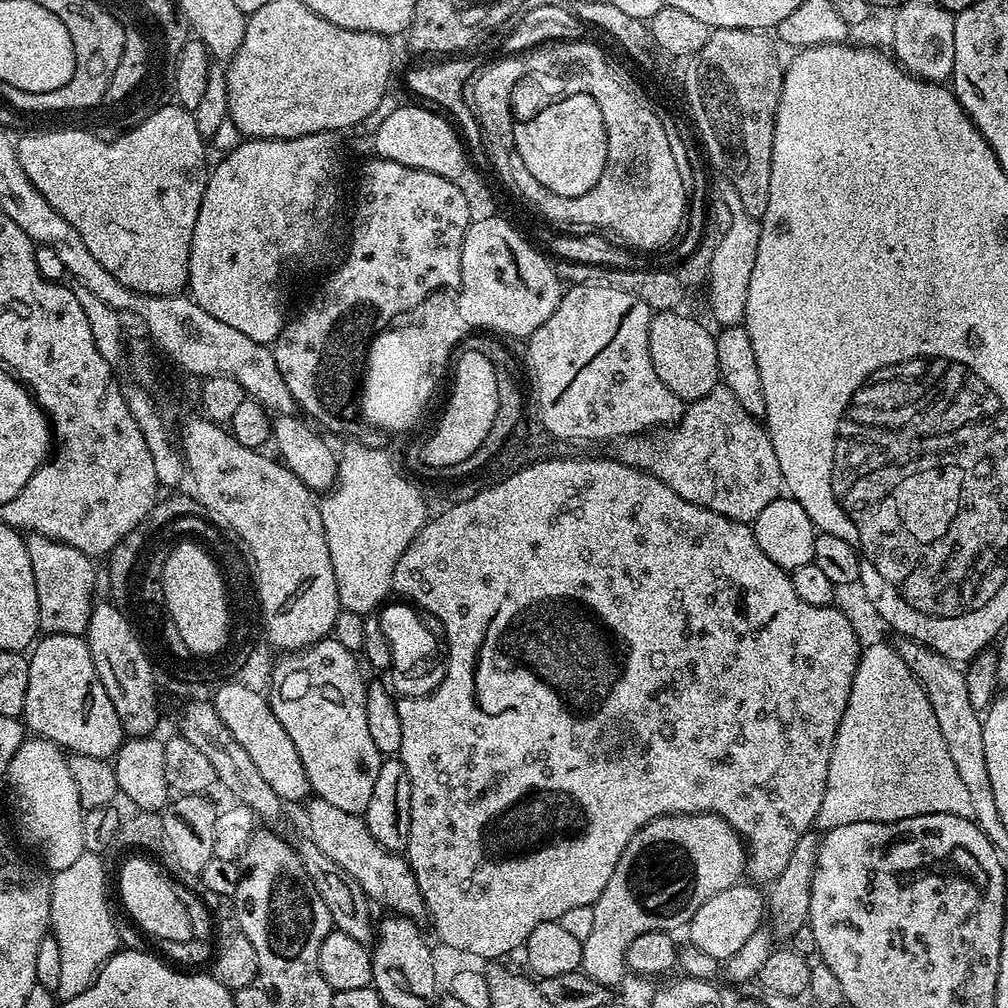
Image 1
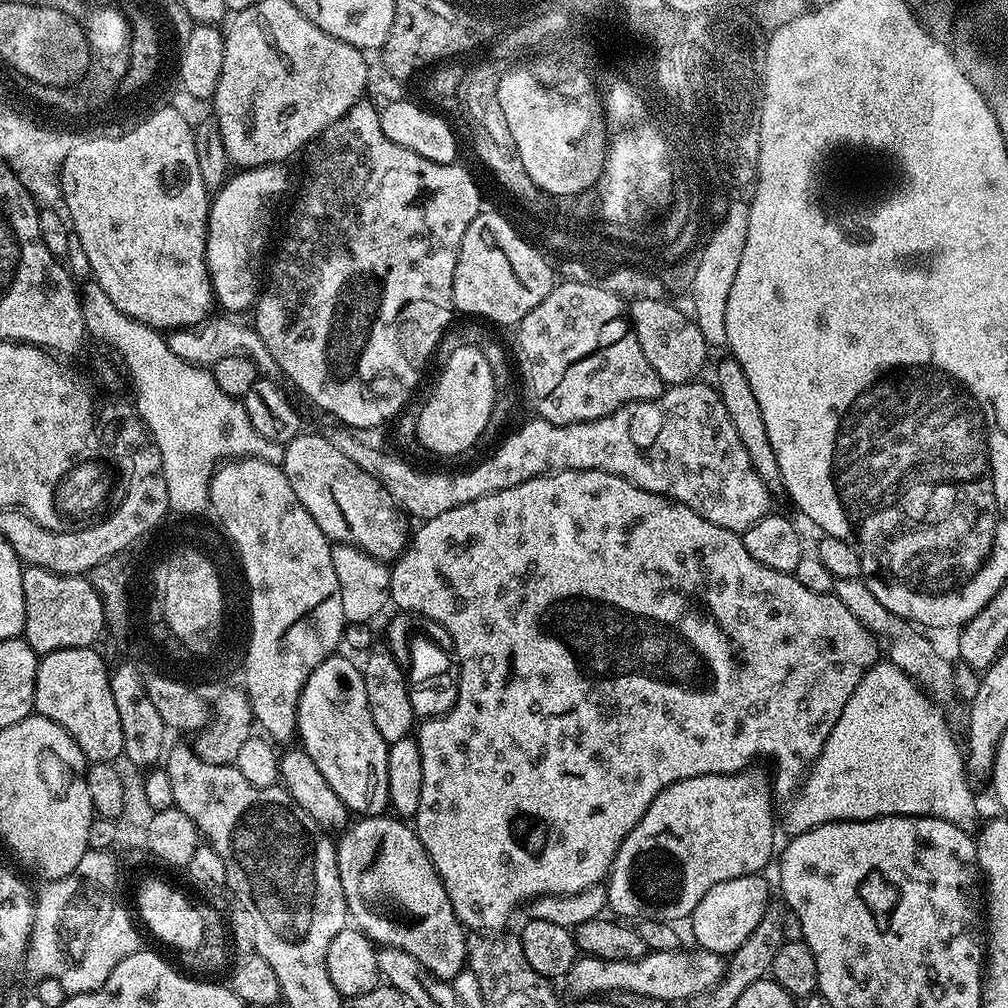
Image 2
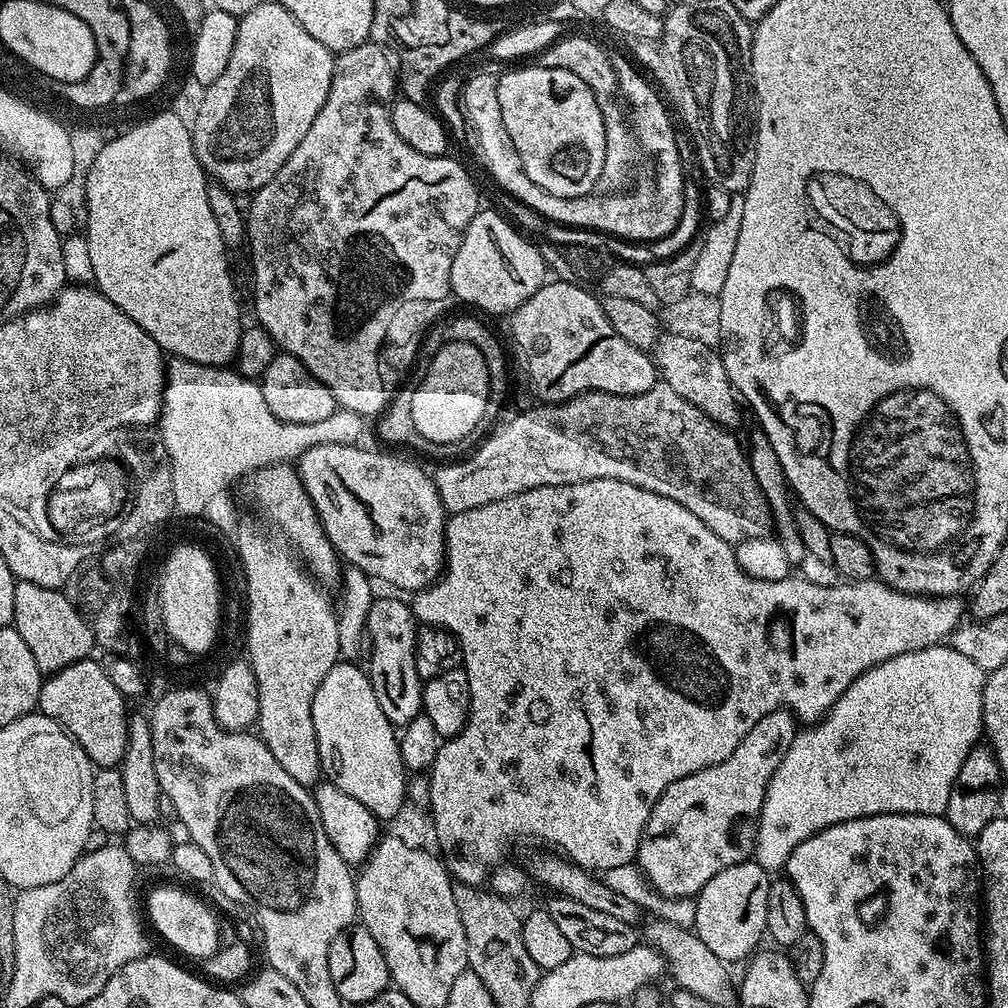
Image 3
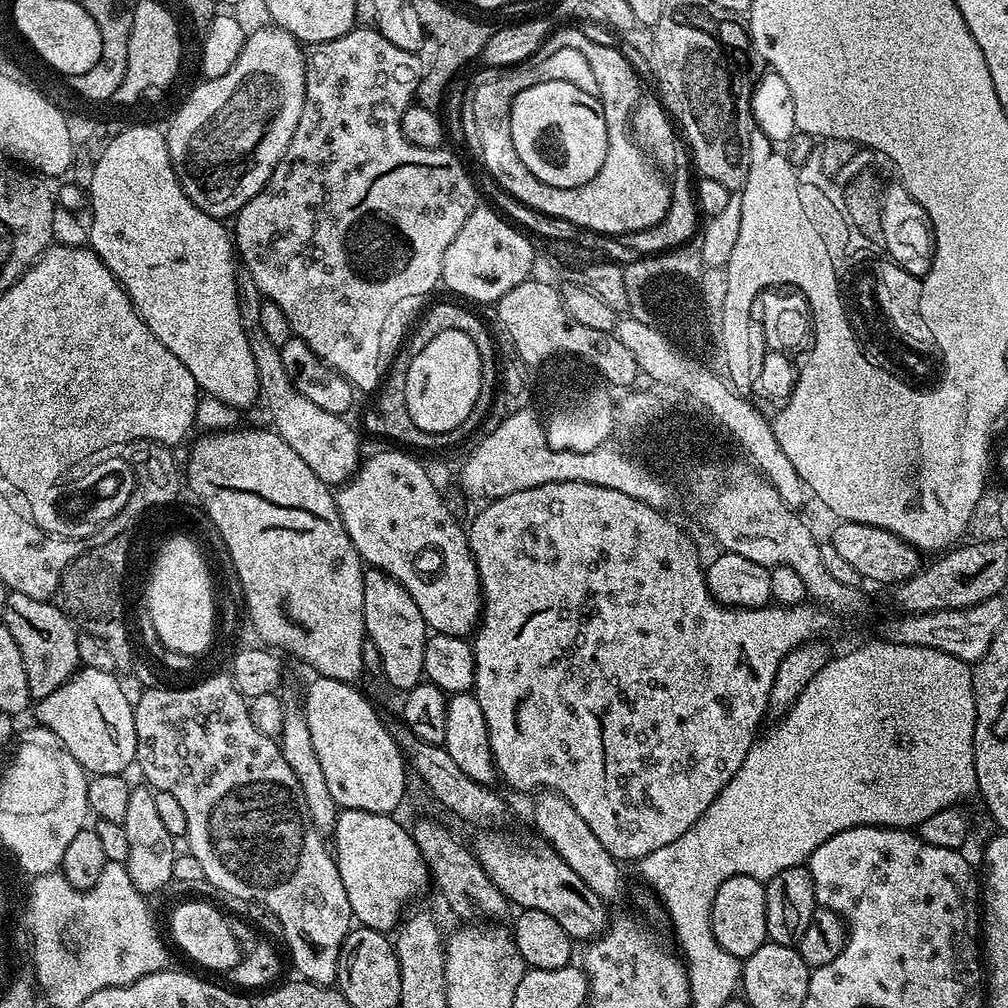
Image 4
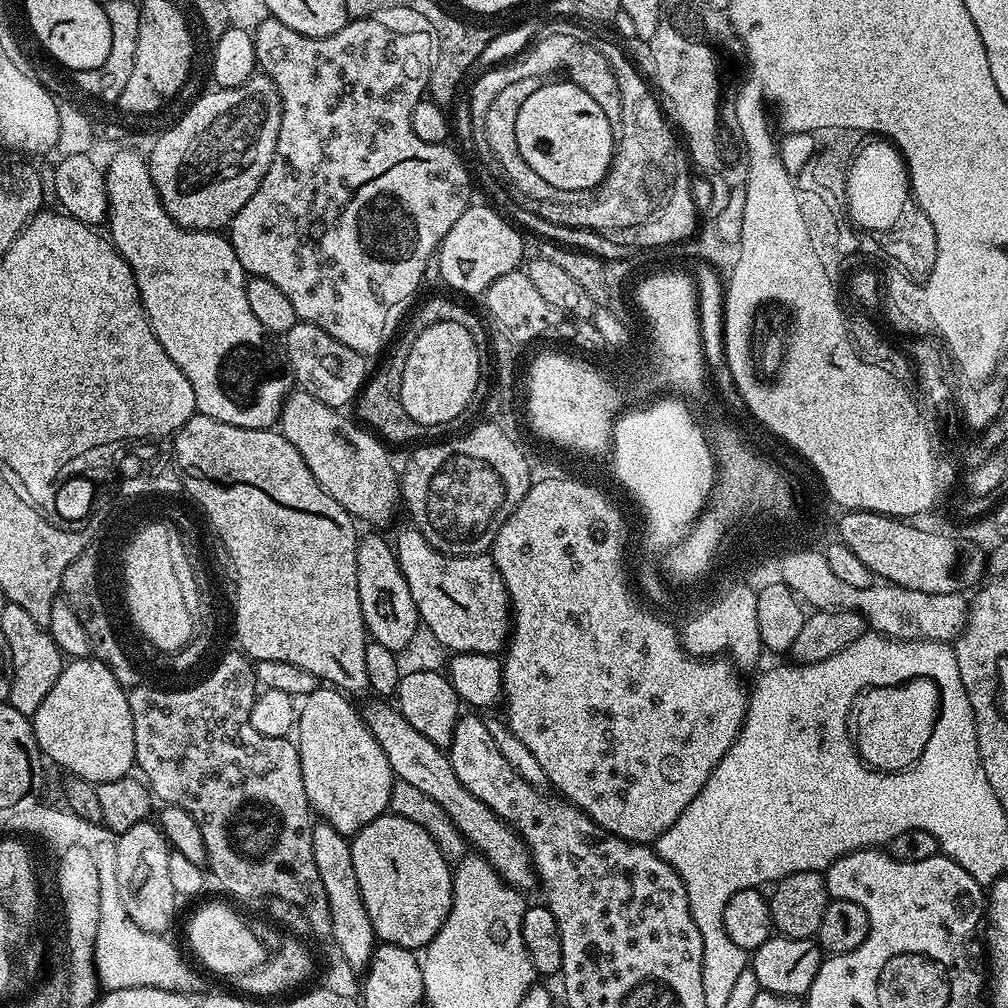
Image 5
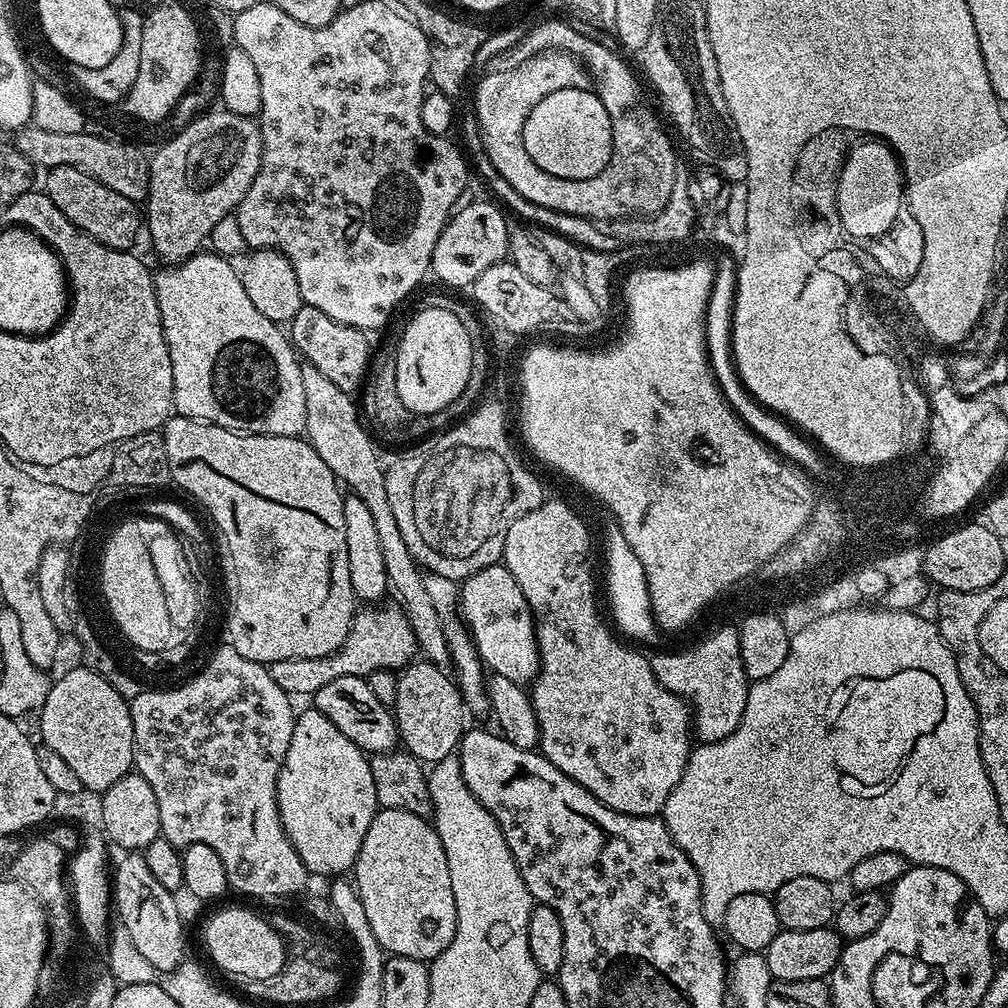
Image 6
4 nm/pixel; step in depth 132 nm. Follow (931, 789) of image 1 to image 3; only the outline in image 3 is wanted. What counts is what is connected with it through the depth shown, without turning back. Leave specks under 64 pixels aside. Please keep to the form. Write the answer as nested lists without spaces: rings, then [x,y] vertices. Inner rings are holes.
[[[947,643],[935,644],[926,650],[914,650],[910,654],[898,654],[898,658],[890,658],[870,670],[866,670],[856,679],[834,702],[834,706],[824,715],[823,720],[816,724],[797,731],[790,750],[786,750],[786,758],[782,758],[782,766],[774,770],[774,778],[770,778],[770,786],[766,790],[766,798],[762,802],[760,819],[756,826],[756,851],[754,859],[761,864],[768,873],[775,873],[775,868],[783,869],[787,865],[790,854],[806,838],[818,834],[835,824],[841,824],[847,820],[860,820],[863,816],[881,816],[882,814],[922,814],[923,816],[939,816],[944,813],[950,798],[950,790],[958,778],[958,770],[962,770],[962,762],[966,762],[966,754],[976,747],[982,736],[984,727],[984,715],[982,714],[982,698],[984,697],[984,682],[986,673],[966,654],[958,654]]]

